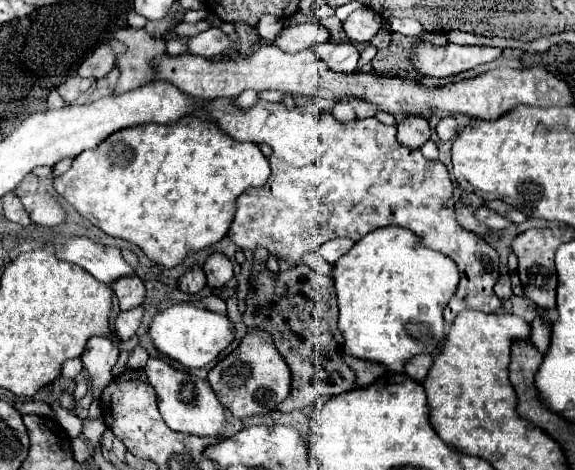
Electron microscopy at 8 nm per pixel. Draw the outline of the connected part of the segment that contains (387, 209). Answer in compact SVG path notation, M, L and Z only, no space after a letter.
M228 99L208 101L204 103L204 109L232 139L244 143L266 143L272 149L272 175L268 183L262 189L242 193L236 201L236 213L228 237L242 251L264 247L270 255L284 259L290 267L296 267L304 263L306 253L318 251L326 241L334 237L360 241L364 235L380 227L394 225L412 231L426 247L436 249L456 261L462 279L458 293L444 309L444 321L448 325L452 325L456 315L464 309L496 313L502 307L502 301L492 289L498 281L498 253L482 237L462 229L456 223L452 181L446 167L440 161L434 161L434 167L418 167L418 155L412 149L398 145L396 127L382 125L378 119L354 119L348 123L340 123L330 113L316 107L294 107L288 111L282 103L268 103L262 99L248 111L236 109Z

